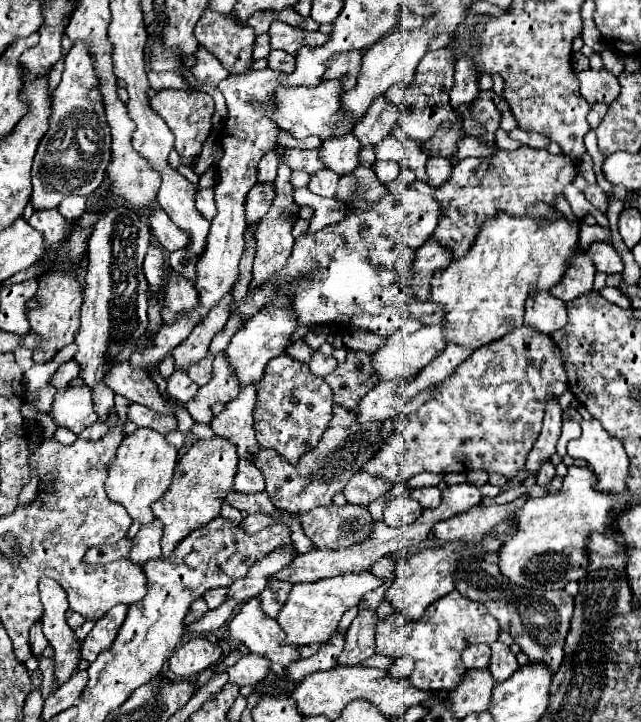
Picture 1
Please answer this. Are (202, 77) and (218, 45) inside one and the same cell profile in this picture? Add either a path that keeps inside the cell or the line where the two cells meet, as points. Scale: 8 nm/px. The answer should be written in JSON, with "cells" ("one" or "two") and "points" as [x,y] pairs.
{"cells":"two","points":[[200,46],[203,46],[209,53],[212,53],[219,59],[221,65],[230,74]]}

